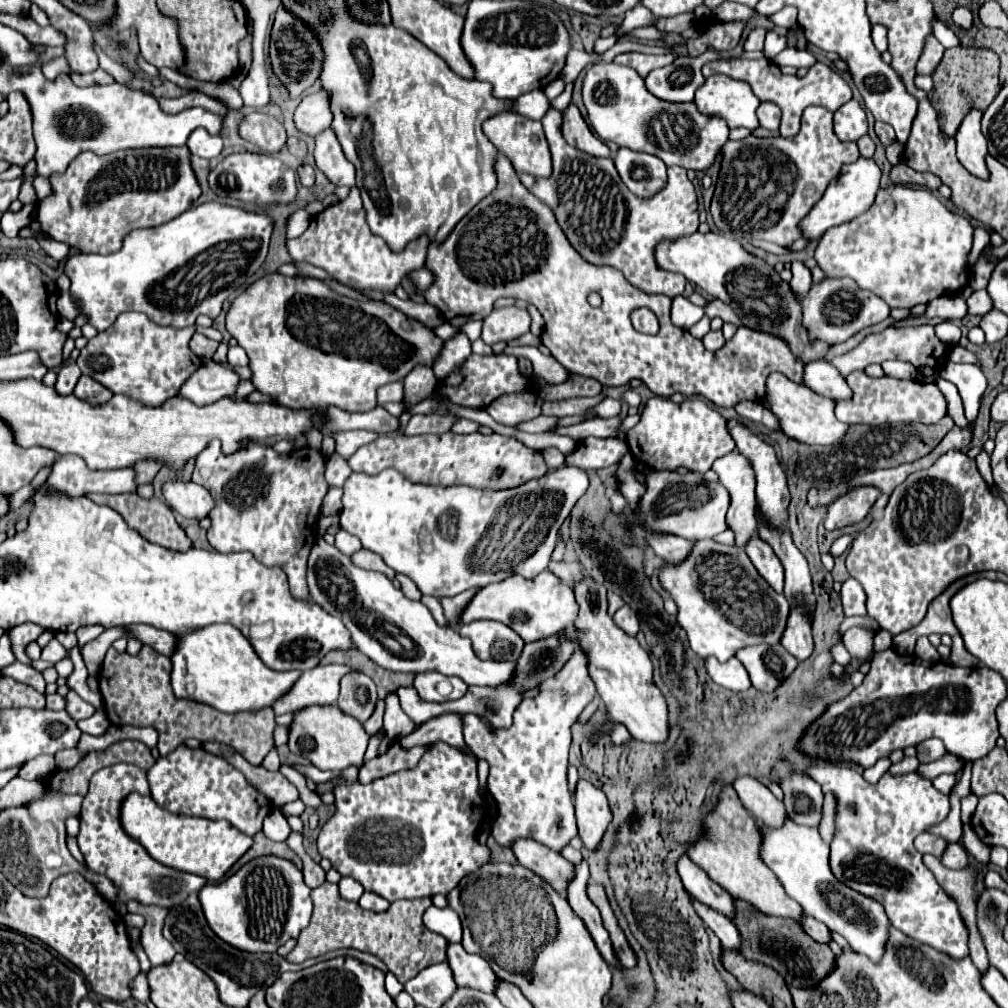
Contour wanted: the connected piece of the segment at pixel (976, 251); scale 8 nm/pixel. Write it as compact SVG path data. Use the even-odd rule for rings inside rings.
M976 227L974 231L974 245L972 245L972 253L970 253L970 265L976 263L976 259L980 257L982 249L990 243L990 235L984 227Z

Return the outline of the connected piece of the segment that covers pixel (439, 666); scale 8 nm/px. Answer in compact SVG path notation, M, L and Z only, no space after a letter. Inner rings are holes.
M318 539L312 547L312 553L308 557L306 581L312 601L330 615L342 619L356 647L388 671L422 673L436 669L444 675L460 677L468 685L498 687L506 683L516 669L516 663L510 661L478 659L472 651L472 643L450 625L438 625L426 605L406 599L400 589L394 589L392 581L386 575L356 567L350 555L344 555L342 551L338 551L338 547L328 545L324 539ZM332 579L348 579L348 591L352 593L352 603L348 607L336 605L336 597L332 597L336 595L332 591Z

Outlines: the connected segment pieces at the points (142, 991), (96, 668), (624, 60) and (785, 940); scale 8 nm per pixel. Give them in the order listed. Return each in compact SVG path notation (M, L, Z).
M140 973L140 975L132 981L130 989L132 989L132 997L134 997L134 999L138 999L138 1001L142 1001L142 1003L146 1003L146 1001L150 999L150 987L148 987L146 973Z
M112 627L112 629L106 629L98 639L86 643L86 645L80 649L82 659L84 659L84 663L86 663L90 675L96 677L96 675L100 673L100 665L102 665L102 661L104 661L104 653L106 653L108 647L112 645L112 641L116 641L116 639L120 639L120 637L124 637L122 627Z
M624 53L614 57L616 63L628 65L638 71L640 77L646 77L652 69L658 69L662 65L672 63L672 55L644 55L644 53Z
M734 899L734 905L736 905L736 913L732 917L732 923L740 931L742 937L740 951L744 953L746 959L776 969L786 979L786 983L794 987L814 987L832 971L834 967L832 949L808 937L796 921L766 917L758 909L752 909L752 905L748 905L746 901Z

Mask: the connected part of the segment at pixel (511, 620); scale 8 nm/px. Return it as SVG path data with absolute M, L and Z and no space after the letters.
M542 571L534 579L524 579L520 575L512 575L504 581L492 583L484 589L480 589L472 603L464 607L464 613L460 615L460 625L472 623L476 619L494 619L508 627L512 627L526 643L546 639L566 627L570 627L576 619L578 605L574 599L572 587L564 585L556 575L550 571Z

